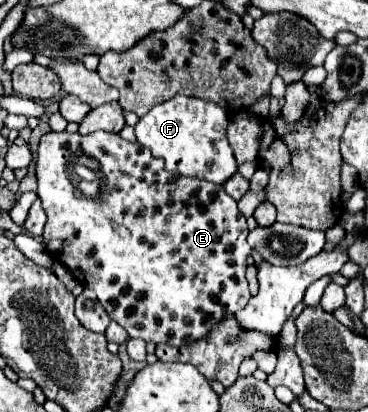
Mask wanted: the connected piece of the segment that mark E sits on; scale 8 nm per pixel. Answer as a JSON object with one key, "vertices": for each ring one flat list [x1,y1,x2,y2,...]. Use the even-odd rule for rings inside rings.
{"vertices":[[68,131,44,133,38,145,36,177,38,197,48,215,42,235,48,253,68,267,78,283,96,293,110,319,122,325,130,337,180,347,202,339,224,315,248,305,246,259,252,247,246,241,246,217,240,215,236,201,220,185,168,173,164,163,146,147,104,131,86,137],[86,159,96,161,106,177,98,199,88,199,78,189,74,165,86,163]]}

